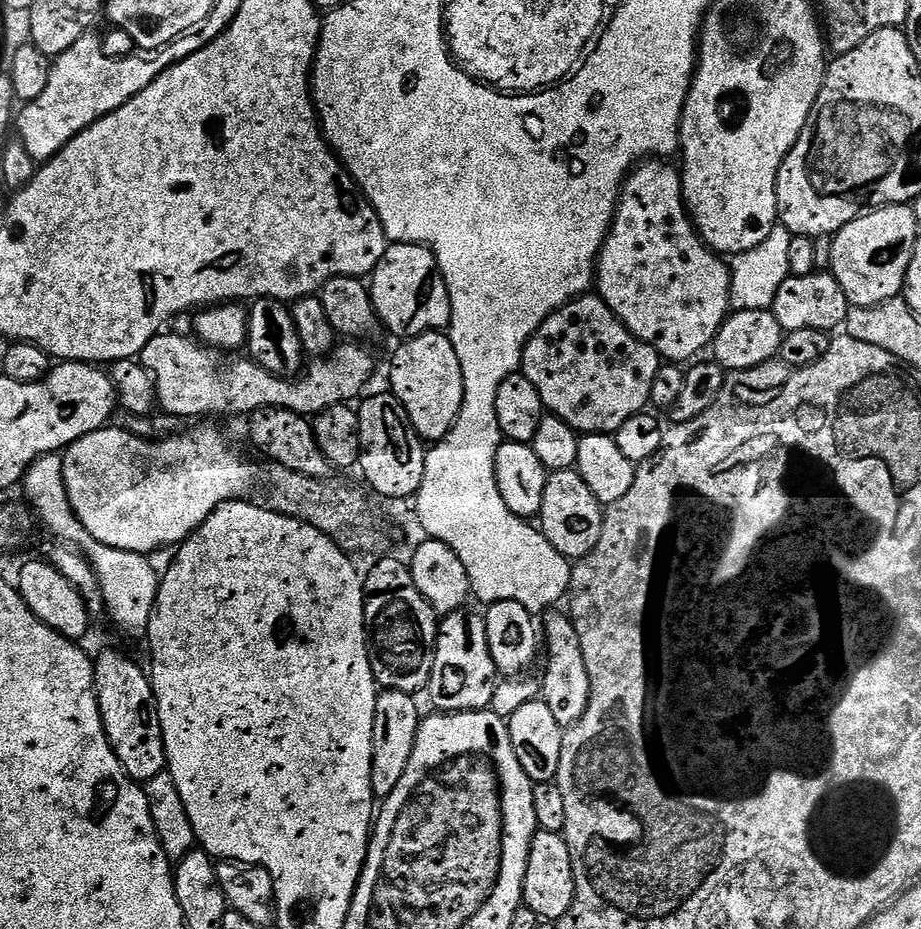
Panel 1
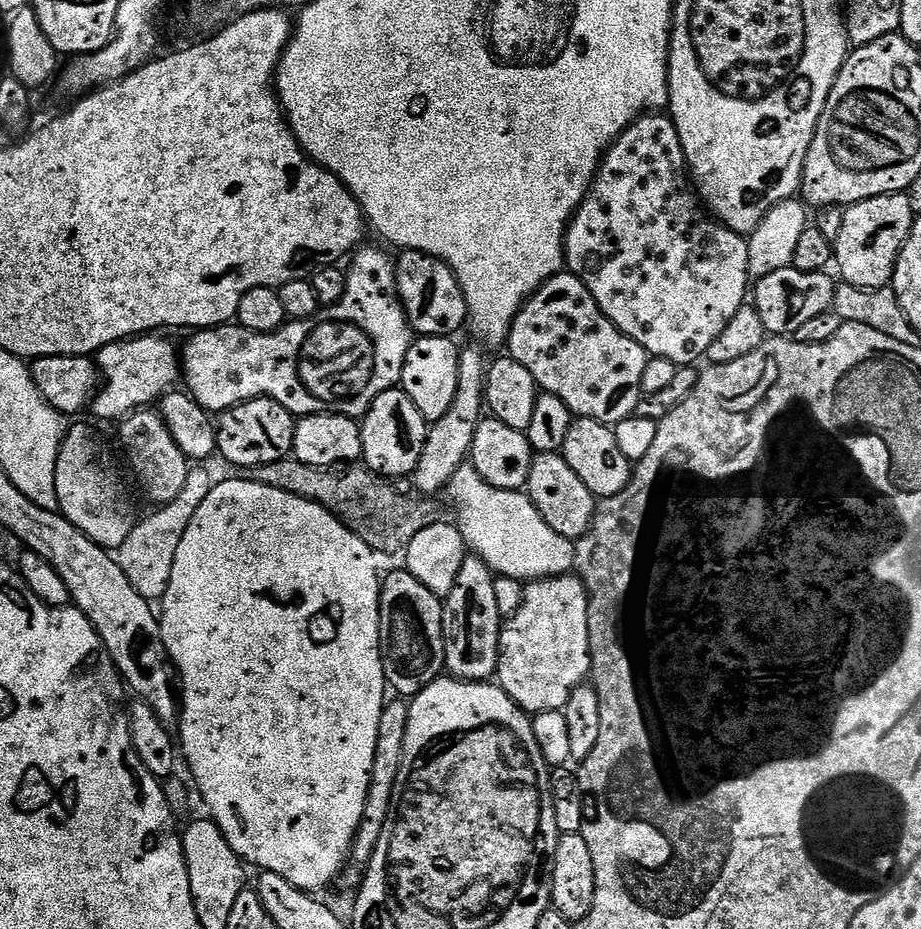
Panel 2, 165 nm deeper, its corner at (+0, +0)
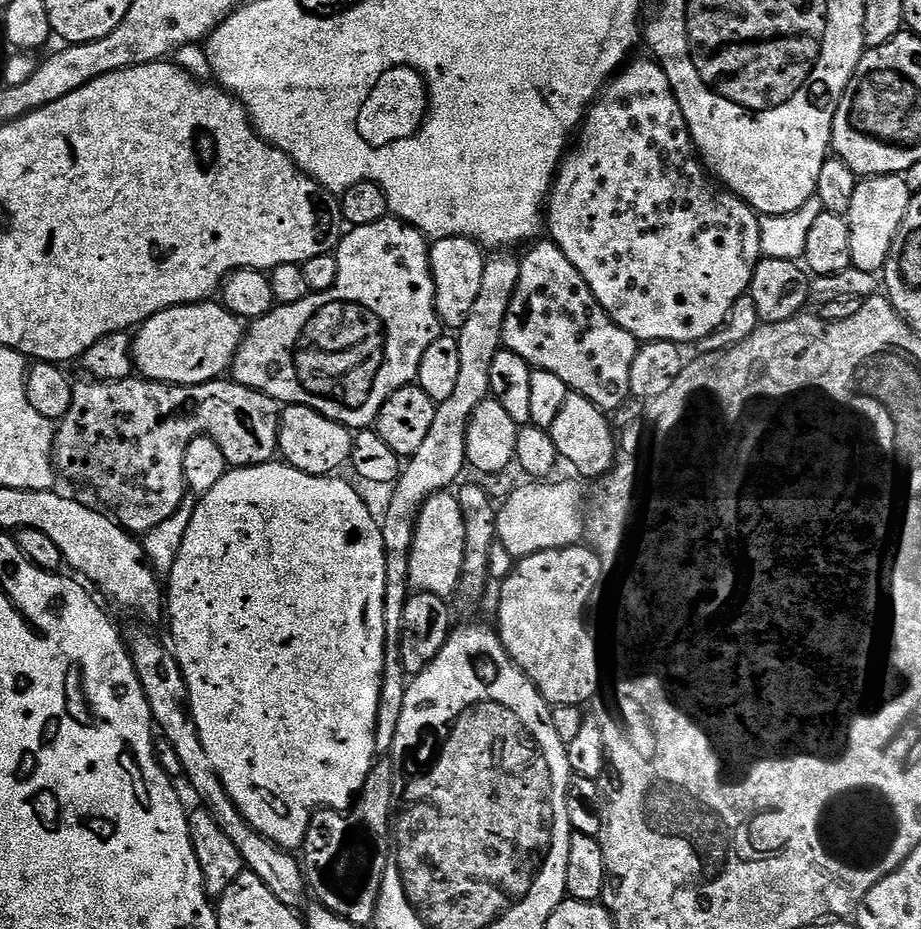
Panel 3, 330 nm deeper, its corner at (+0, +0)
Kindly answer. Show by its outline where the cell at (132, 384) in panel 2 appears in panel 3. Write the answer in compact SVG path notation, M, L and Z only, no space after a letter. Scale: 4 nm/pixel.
M220 302L187 304L162 310L141 324L132 341L132 363L143 379L159 384L181 384L182 387L198 386L219 380L231 369L236 351L244 341L246 328L239 316L234 315Z

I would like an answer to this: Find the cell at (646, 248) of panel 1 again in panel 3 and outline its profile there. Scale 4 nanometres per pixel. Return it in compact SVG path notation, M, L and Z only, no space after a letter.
M633 59L623 70L616 73L601 91L597 101L588 110L584 123L579 129L580 141L571 145L570 151L560 162L560 171L552 181L552 190L546 201L546 228L552 231L551 243L557 244L570 258L574 270L590 286L594 298L606 310L609 318L622 330L626 330L638 342L665 340L671 344L695 345L706 338L716 328L721 328L728 319L730 310L738 298L742 298L752 287L752 275L762 259L760 250L760 216L744 200L739 200L733 192L723 186L717 186L713 177L706 171L698 159L692 143L692 135L682 118L678 98L670 86L670 78L660 69L655 59Z

